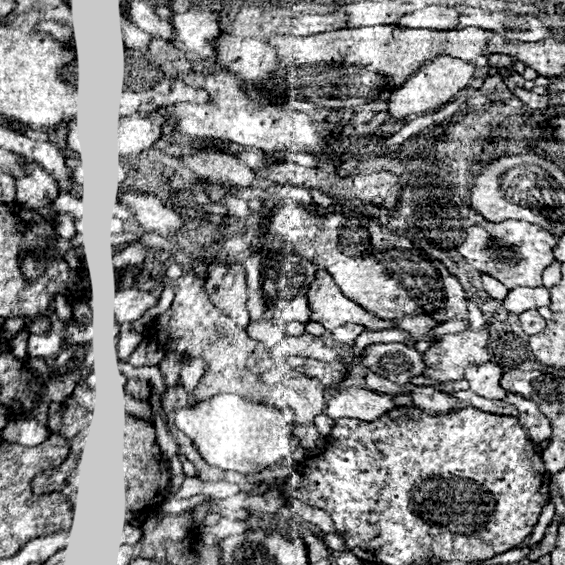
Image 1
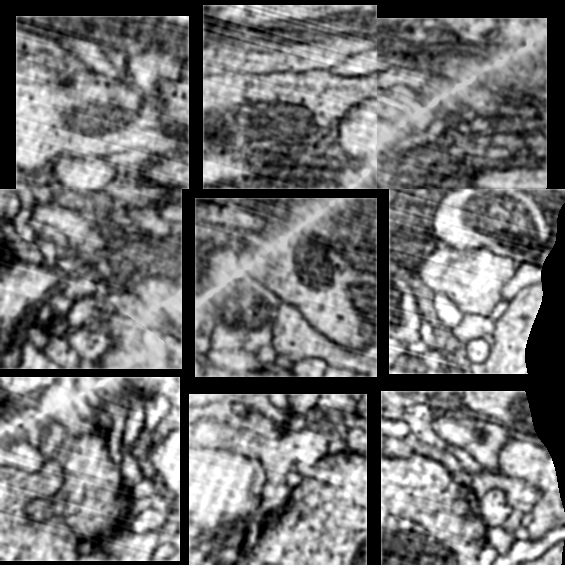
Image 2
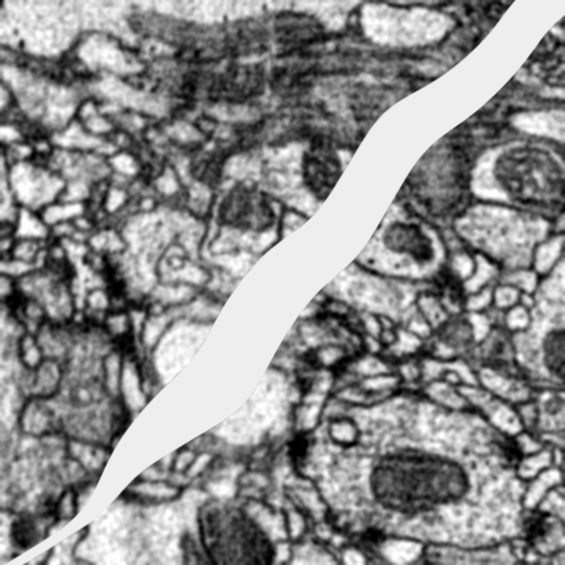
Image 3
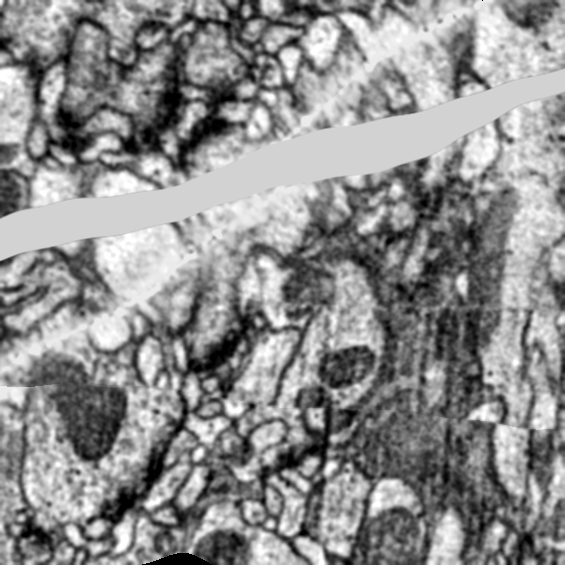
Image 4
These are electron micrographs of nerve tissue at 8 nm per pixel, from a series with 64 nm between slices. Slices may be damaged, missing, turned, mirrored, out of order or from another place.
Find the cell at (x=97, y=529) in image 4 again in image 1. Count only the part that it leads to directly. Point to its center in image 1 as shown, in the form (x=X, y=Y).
(x=557, y=397)

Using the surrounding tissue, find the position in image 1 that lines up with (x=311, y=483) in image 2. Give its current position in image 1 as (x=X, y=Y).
(x=346, y=424)

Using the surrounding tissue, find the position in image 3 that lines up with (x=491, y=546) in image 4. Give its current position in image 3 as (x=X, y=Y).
(x=531, y=78)

